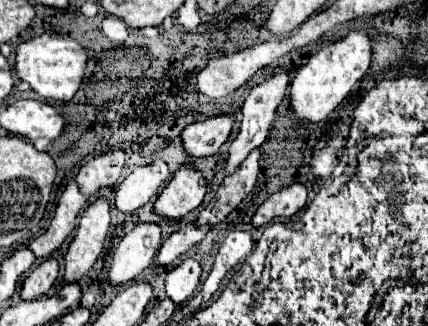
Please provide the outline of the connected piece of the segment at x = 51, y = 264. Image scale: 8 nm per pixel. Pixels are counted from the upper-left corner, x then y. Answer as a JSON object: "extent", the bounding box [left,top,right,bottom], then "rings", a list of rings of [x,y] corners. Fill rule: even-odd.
{"extent":[19,259,59,301],"rings":[[[45,259],[39,267],[35,267],[29,277],[25,279],[19,297],[23,301],[33,301],[39,299],[43,295],[47,295],[53,287],[53,283],[57,281],[59,275],[59,263],[55,259]]]}

